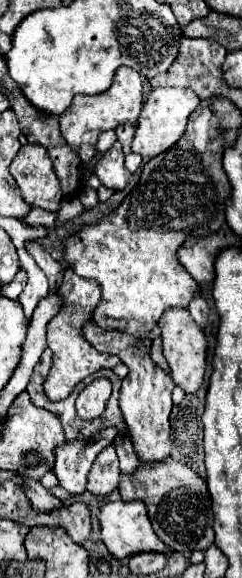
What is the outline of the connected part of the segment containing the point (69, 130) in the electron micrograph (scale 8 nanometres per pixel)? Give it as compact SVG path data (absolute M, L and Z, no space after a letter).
M121 66L115 72L113 86L97 96L75 96L71 106L59 116L61 134L73 152L79 154L83 162L89 162L95 156L95 144L101 132L115 130L121 124L135 124L143 108L143 90L141 90L141 76L127 66Z

